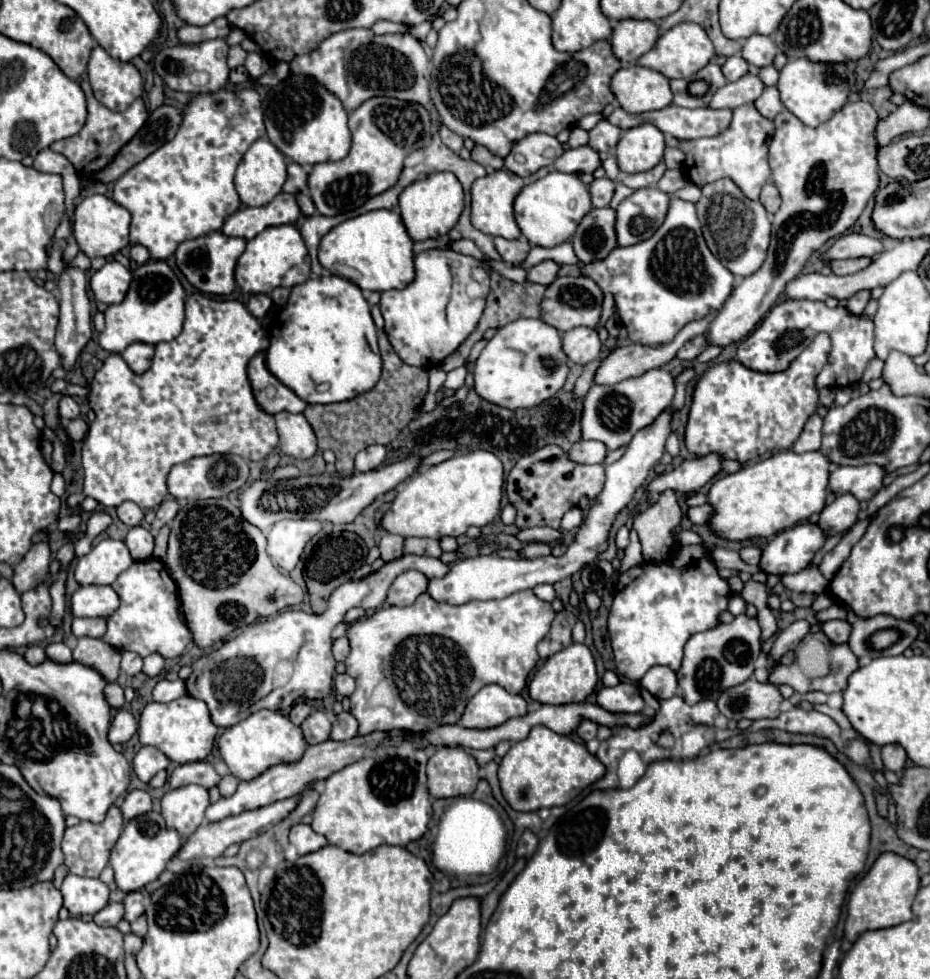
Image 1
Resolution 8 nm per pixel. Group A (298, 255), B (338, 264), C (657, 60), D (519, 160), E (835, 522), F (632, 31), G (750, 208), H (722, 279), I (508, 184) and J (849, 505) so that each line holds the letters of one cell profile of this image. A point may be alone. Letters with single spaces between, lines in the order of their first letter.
A
B
C
D
E J
F
G
H
I

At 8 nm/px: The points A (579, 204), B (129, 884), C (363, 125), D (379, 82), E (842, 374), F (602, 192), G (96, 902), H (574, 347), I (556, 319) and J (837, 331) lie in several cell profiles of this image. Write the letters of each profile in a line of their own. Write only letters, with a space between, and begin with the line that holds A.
A
B
C
D
E J
F
G
H
I

